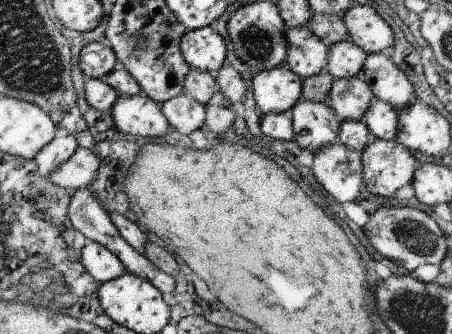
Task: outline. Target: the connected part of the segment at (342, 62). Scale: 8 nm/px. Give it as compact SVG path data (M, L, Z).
M351 38L339 40L329 46L329 56L327 56L327 66L325 70L333 78L355 78L361 76L361 70L367 60L367 52L361 50L357 44L353 44Z

